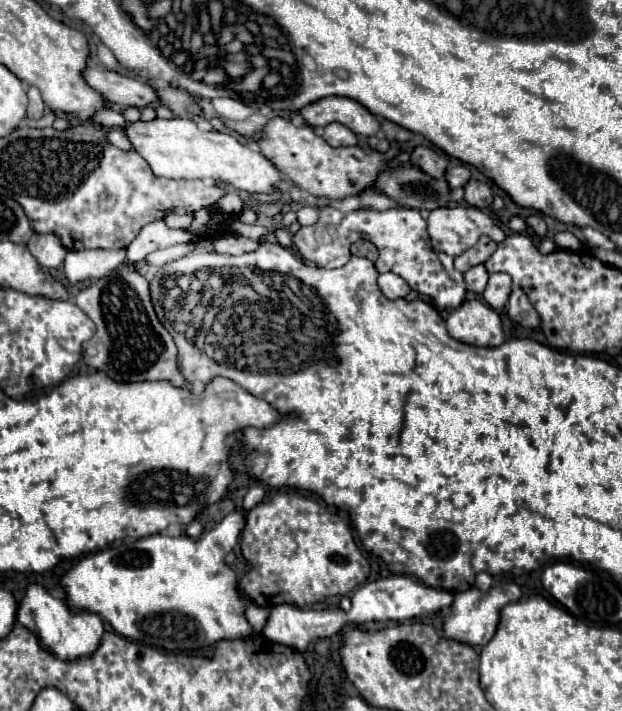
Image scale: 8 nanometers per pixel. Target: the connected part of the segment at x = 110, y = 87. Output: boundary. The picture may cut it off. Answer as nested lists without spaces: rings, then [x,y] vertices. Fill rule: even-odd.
[[[87,66],[85,78],[91,88],[99,90],[115,106],[145,108],[157,102],[157,94],[147,82],[139,82],[135,78],[121,76],[111,70],[99,70],[93,66]]]

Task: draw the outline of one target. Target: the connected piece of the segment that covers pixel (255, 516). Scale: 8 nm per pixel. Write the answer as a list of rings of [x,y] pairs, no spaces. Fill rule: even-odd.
[[[279,492],[267,502],[257,504],[247,514],[245,528],[241,532],[241,552],[251,564],[251,572],[239,580],[239,590],[251,602],[267,608],[279,604],[297,604],[303,608],[327,596],[345,596],[369,576],[369,562],[357,548],[349,524],[299,492]]]

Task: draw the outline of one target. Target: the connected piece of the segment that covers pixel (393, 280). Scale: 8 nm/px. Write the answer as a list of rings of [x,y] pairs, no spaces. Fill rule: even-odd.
[[[385,272],[385,274],[379,276],[379,288],[381,288],[381,292],[383,292],[387,298],[391,298],[391,300],[395,300],[395,298],[405,298],[405,296],[411,292],[409,284],[407,284],[401,276],[397,276],[397,274],[393,274],[393,272]]]

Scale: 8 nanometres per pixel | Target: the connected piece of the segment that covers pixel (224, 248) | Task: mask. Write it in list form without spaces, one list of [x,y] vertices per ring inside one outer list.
[[[237,234],[221,236],[213,242],[213,252],[217,252],[217,254],[245,254],[245,252],[253,252],[257,248],[259,248],[259,242]]]

